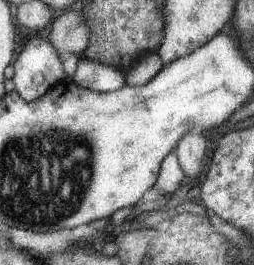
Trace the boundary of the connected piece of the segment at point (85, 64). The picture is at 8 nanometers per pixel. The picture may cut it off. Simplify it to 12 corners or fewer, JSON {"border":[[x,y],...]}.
{"border":[[78,60],[71,78],[97,93],[124,86],[113,66]]}

